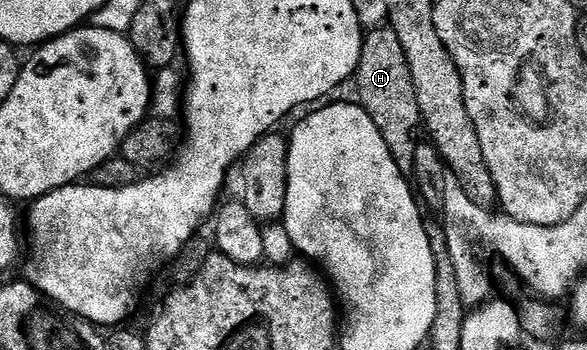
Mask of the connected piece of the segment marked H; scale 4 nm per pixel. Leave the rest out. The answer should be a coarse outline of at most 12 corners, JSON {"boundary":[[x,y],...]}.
{"boundary":[[391,26],[365,35],[354,85],[411,177],[422,117]]}

